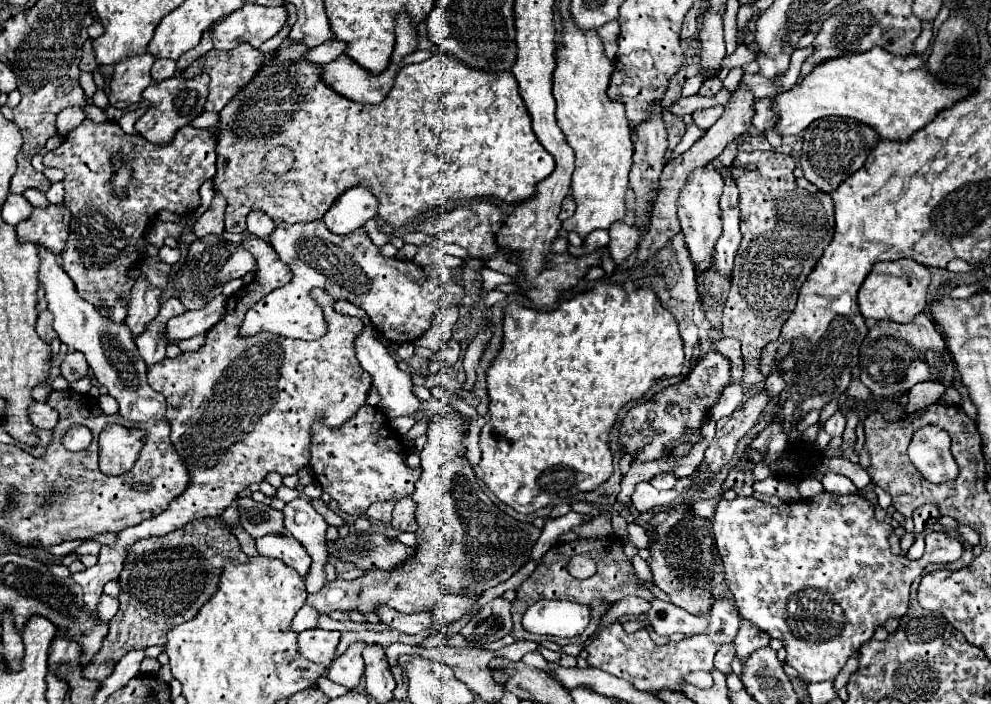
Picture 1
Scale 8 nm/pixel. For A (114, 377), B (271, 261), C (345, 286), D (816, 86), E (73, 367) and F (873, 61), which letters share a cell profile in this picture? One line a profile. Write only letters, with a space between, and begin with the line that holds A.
A
B
C
D F
E

